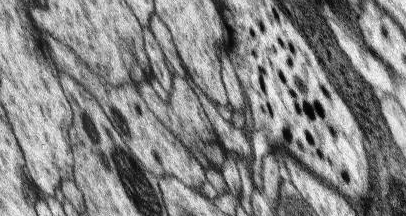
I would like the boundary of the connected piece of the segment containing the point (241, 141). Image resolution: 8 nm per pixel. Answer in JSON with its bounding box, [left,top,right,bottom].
[186,75,252,161]

